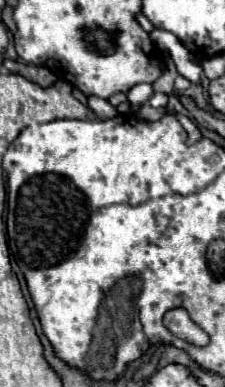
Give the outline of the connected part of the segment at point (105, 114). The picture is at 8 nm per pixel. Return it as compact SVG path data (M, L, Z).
M96 96L87 97L88 106L94 111L99 119L110 119L117 115L117 109L113 107L107 100Z

